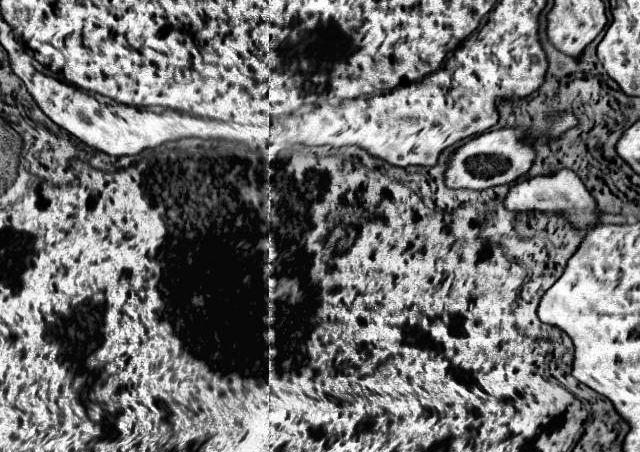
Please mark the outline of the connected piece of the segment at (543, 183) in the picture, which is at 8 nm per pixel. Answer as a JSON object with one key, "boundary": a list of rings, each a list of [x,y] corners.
{"boundary":[[[560,170],[552,176],[536,176],[532,180],[522,180],[510,188],[506,194],[504,206],[510,212],[530,214],[534,212],[560,212],[566,214],[576,228],[588,228],[590,222],[596,218],[596,206],[586,190],[586,186],[580,182],[580,178],[572,170]]]}

